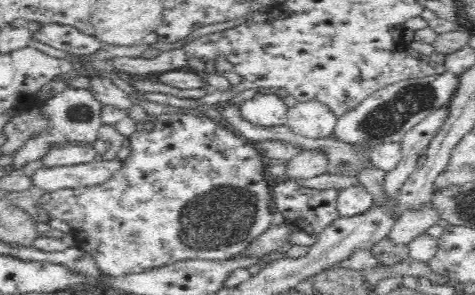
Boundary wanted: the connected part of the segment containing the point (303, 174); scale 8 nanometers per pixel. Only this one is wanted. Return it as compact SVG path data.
M317 150L300 151L296 156L288 160L286 172L280 176L280 180L294 182L295 180L308 180L314 176L324 174L327 165L327 156Z

